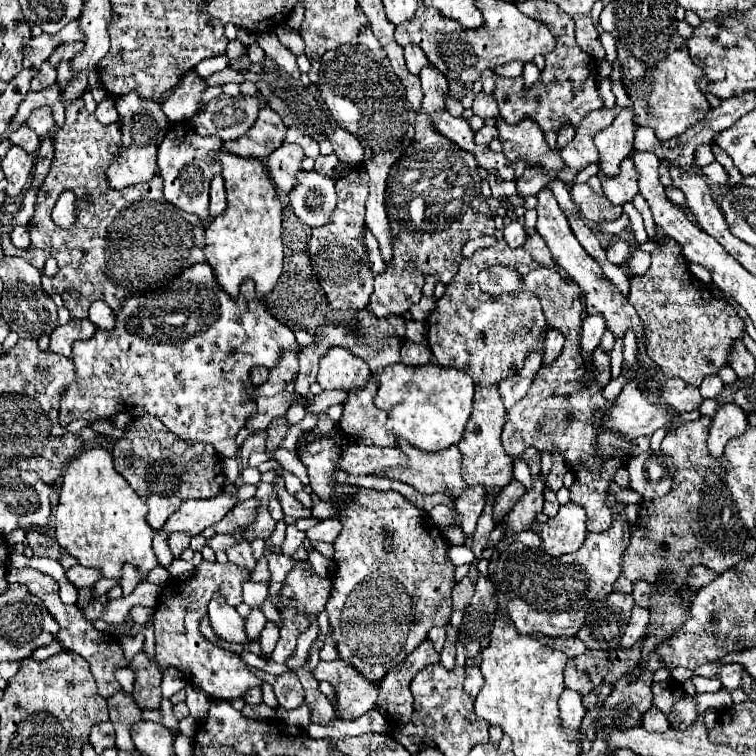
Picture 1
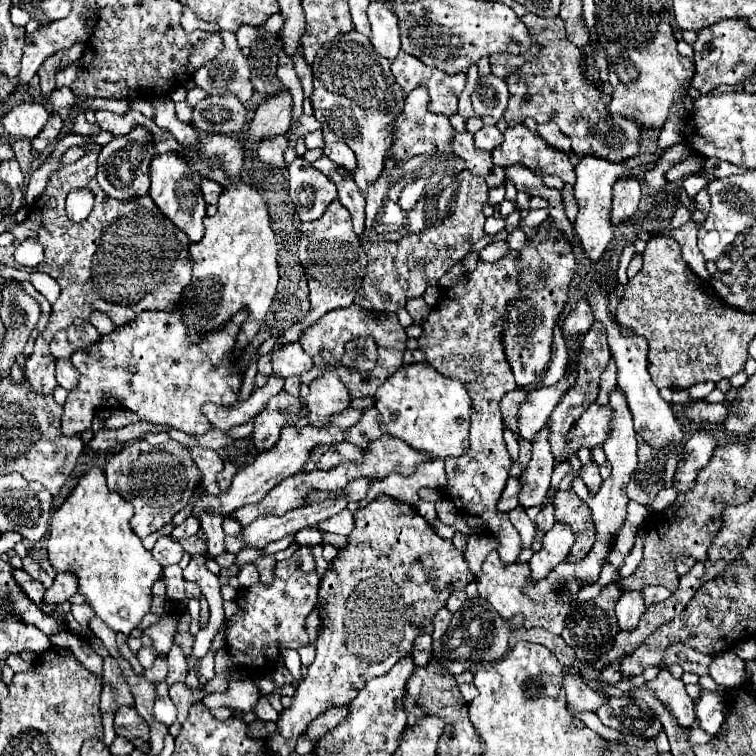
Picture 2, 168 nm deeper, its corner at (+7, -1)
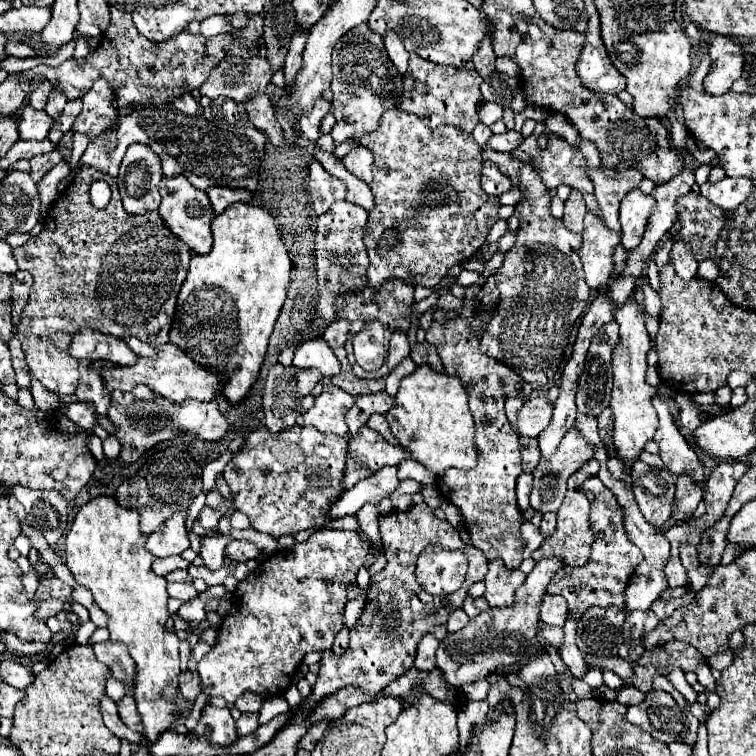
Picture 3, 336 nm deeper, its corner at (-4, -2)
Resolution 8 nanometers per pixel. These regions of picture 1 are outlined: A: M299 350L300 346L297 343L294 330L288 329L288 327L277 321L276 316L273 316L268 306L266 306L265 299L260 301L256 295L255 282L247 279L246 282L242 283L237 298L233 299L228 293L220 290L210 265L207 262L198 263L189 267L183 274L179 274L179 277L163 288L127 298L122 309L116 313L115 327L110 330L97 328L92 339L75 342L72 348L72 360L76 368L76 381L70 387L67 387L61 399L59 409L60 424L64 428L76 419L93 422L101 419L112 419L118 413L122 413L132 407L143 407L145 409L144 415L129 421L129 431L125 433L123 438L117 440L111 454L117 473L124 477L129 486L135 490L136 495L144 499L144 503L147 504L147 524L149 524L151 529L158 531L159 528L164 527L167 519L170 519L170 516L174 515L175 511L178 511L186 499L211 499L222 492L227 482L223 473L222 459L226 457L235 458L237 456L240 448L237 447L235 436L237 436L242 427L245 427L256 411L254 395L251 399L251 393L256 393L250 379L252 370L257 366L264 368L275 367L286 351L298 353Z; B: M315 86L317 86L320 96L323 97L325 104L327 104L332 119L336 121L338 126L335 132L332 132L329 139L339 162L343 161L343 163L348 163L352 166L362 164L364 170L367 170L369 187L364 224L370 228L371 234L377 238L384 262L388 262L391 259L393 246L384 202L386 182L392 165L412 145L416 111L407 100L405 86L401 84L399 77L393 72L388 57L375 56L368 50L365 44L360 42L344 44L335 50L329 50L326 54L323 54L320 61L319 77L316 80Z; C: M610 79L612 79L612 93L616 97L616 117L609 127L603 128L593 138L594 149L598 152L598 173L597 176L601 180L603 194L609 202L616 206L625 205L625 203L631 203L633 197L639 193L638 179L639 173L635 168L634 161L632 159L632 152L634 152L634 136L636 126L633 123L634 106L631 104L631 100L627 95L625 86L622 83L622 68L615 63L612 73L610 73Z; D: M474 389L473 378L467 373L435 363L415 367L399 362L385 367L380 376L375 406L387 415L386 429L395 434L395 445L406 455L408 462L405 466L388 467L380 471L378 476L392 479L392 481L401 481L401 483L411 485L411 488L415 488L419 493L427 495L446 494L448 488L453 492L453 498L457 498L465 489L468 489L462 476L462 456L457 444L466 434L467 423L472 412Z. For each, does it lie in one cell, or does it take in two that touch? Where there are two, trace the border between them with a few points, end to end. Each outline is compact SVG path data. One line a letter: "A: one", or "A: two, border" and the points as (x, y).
A: two, border (145, 414), (148, 413), (158, 418), (172, 432), (184, 440), (208, 442), (222, 458)
B: two, border (338, 127), (341, 126), (360, 144), (363, 149), (362, 163)
C: two, border (631, 156), (627, 156), (621, 162), (619, 173), (614, 177), (607, 177), (599, 170)
D: two, border (396, 438), (403, 438), (414, 446), (427, 451), (438, 451), (452, 445), (456, 446)

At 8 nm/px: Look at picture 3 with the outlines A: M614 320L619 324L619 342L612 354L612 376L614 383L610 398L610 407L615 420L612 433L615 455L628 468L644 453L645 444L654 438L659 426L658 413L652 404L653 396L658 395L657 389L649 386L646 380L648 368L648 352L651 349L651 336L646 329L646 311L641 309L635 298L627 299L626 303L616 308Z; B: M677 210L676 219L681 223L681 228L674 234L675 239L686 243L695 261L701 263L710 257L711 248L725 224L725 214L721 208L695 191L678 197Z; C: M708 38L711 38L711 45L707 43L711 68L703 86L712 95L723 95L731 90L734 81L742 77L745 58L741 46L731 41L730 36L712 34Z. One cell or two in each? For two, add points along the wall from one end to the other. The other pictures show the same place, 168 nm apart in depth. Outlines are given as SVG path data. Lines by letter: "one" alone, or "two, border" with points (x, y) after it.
A: one
B: one
C: one

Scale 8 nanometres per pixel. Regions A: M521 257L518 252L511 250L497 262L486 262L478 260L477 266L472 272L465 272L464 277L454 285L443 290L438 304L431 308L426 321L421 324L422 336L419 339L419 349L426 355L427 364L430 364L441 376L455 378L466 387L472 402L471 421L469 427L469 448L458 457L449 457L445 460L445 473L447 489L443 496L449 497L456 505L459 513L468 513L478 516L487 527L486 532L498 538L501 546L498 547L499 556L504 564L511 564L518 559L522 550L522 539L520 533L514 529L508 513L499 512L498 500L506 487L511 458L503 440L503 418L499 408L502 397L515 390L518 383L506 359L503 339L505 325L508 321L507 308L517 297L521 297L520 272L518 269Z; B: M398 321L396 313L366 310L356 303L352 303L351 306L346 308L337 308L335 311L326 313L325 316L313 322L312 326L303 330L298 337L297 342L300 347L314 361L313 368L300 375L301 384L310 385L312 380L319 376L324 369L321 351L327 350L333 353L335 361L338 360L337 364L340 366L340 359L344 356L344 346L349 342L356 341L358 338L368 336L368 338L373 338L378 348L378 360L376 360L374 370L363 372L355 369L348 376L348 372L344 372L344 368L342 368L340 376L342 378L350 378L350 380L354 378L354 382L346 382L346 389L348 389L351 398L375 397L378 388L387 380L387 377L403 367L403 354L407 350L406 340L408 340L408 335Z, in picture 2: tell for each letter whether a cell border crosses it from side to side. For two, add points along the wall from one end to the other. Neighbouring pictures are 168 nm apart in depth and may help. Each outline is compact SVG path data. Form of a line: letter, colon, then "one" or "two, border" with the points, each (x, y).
A: one
B: one

